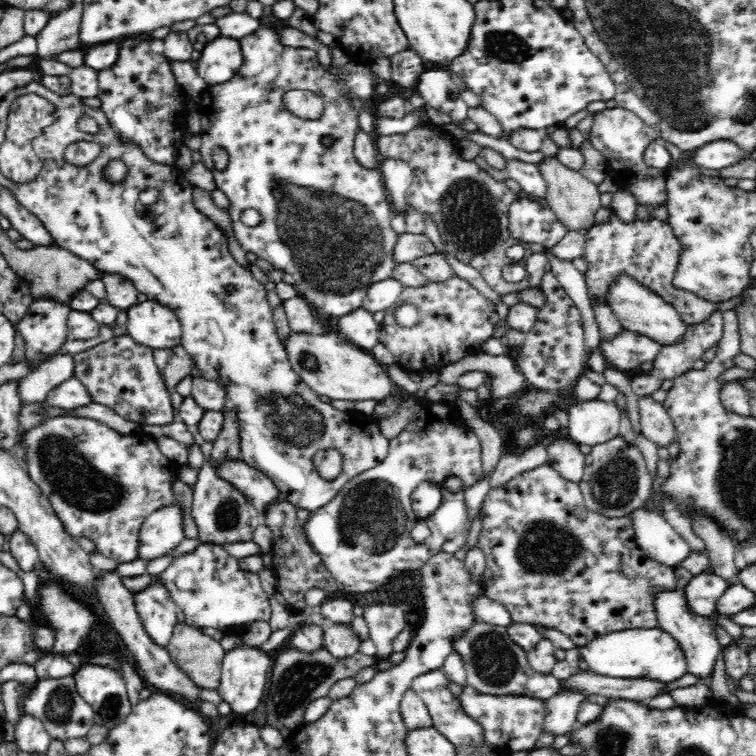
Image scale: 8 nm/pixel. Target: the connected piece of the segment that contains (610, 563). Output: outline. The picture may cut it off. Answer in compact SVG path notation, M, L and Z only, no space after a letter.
M548 463L517 474L504 487L491 489L486 498L484 498L484 502L482 502L480 513L482 513L482 532L478 536L477 546L484 553L484 557L486 557L483 590L488 598L500 602L508 609L513 623L527 623L534 626L540 625L542 628L553 628L570 637L577 647L586 646L589 642L594 641L595 638L604 637L612 632L620 632L620 630L640 629L641 627L659 628L656 607L654 607L656 594L662 592L662 590L679 589L674 568L664 566L656 560L650 559L638 547L632 517L627 515L607 518L586 509L584 496L581 494L579 484L563 478Z

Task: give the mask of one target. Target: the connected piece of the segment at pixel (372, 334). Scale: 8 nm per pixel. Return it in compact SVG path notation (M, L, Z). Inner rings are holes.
M361 306L337 320L338 332L354 347L369 352L379 342L381 324L374 321L373 313Z

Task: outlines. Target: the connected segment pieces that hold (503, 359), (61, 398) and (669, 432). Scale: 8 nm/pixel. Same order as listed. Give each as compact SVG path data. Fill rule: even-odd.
M483 352L476 356L466 356L454 364L444 366L439 371L439 381L447 385L457 384L458 377L471 370L485 372L493 399L514 394L526 386L526 377L508 353L494 356Z
M72 377L50 390L44 402L54 408L76 410L76 408L92 404L92 397L86 386L76 377Z
M640 397L638 401L641 434L656 446L668 446L677 440L675 428L664 405L652 397Z

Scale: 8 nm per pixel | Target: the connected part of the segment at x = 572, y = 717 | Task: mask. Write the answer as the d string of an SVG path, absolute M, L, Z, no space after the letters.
M561 686L559 692L545 702L543 732L556 737L576 730L580 726L577 719L579 704L586 701L587 697L588 694Z

